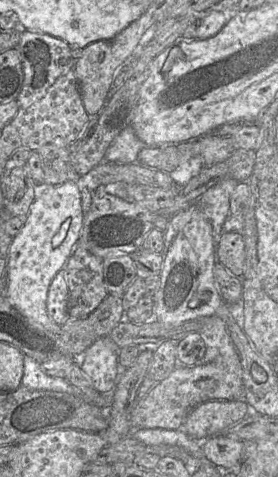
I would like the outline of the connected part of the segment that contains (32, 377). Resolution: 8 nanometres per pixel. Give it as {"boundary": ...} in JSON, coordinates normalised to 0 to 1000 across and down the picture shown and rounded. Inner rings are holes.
{"boundary":[[[86,744],[79,807],[126,818],[191,818],[277,826],[273,816],[234,792],[187,790],[158,782],[147,761]]]}

